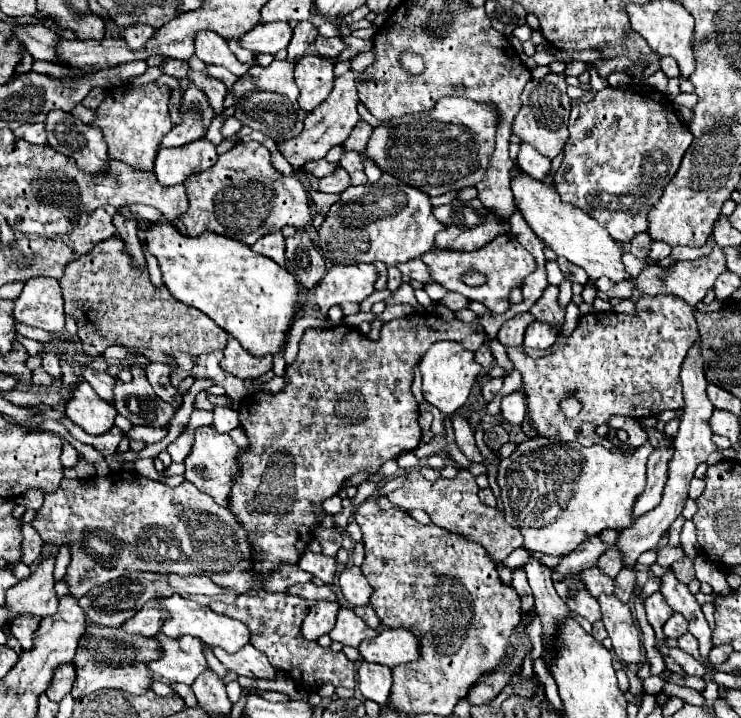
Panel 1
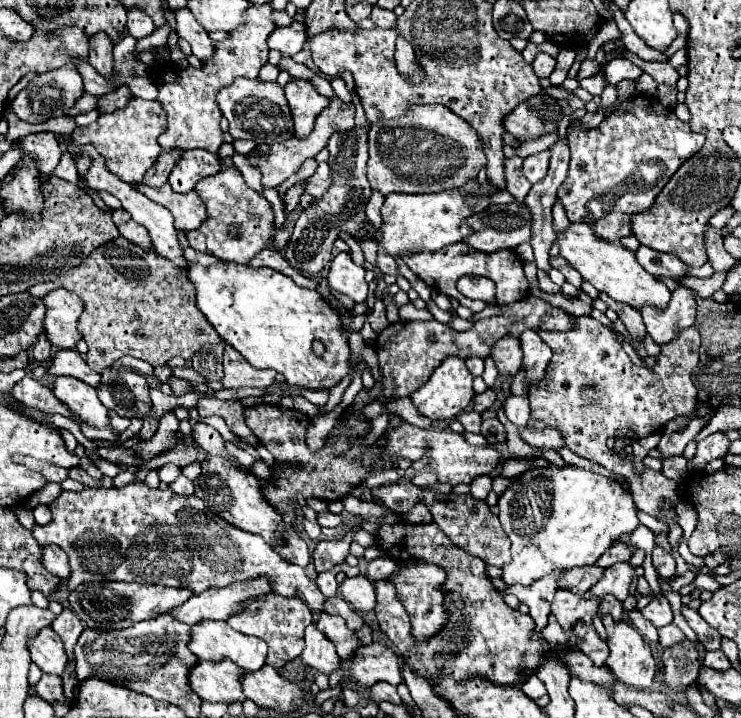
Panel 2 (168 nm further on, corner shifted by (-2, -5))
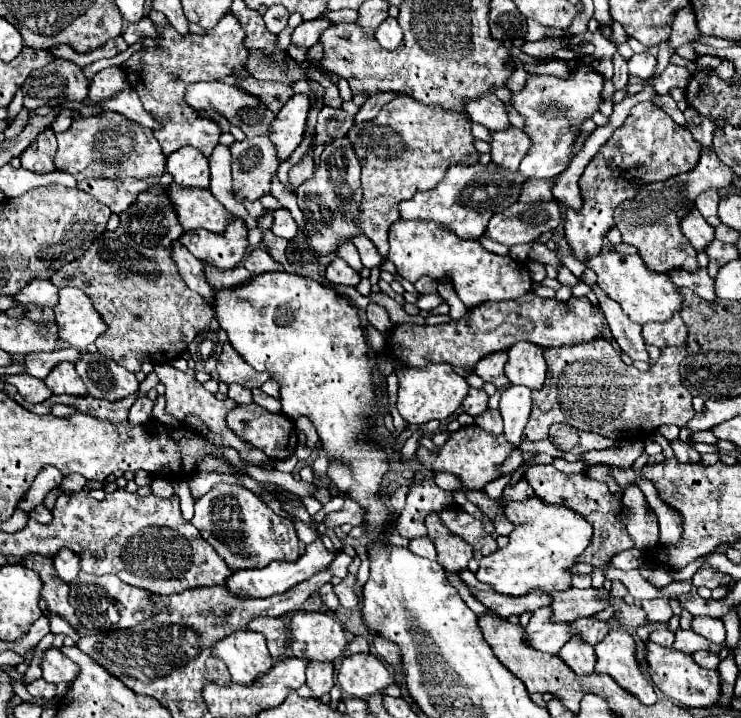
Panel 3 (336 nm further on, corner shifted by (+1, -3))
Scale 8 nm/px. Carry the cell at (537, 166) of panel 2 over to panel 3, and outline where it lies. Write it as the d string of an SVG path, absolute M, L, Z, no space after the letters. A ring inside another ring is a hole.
M582 65L570 73L568 79L558 79L552 75L530 75L524 89L512 95L512 103L520 115L524 115L524 131L532 139L532 147L520 163L520 173L524 177L548 179L560 175L570 165L570 145L578 137L578 127L588 119L600 105L604 77Z

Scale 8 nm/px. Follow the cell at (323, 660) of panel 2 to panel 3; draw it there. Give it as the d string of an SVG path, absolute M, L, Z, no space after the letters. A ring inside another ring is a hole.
M308 661L306 683L312 687L312 697L322 697L334 685L334 663L330 661Z

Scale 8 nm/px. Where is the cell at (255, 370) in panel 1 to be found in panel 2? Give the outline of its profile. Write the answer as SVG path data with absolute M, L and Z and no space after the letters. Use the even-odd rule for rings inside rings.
M225 345L223 355L223 387L225 389L241 389L241 387L269 387L275 381L273 369L255 369L251 367L239 351L231 345Z

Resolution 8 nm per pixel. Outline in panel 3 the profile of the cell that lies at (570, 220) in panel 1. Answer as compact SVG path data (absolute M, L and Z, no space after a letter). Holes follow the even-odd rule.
M602 251L594 257L586 259L586 267L598 275L598 285L616 301L620 303L622 311L634 323L648 323L648 321L668 321L674 311L682 309L682 299L678 295L676 285L666 277L666 273L654 273L646 269L646 263L638 255L620 255L616 251Z

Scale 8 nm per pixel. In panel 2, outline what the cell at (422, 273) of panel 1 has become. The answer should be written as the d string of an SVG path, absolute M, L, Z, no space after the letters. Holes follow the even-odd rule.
M383 249L377 251L377 269L381 273L389 273L389 275L397 275L397 265L395 265L395 259L391 259Z

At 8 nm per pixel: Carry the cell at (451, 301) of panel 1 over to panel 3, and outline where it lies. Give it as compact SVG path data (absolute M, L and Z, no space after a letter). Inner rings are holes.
M430 277L418 279L418 281L414 283L414 287L416 287L422 295L426 295L426 293L438 293L438 281L434 281L434 279L430 279Z

